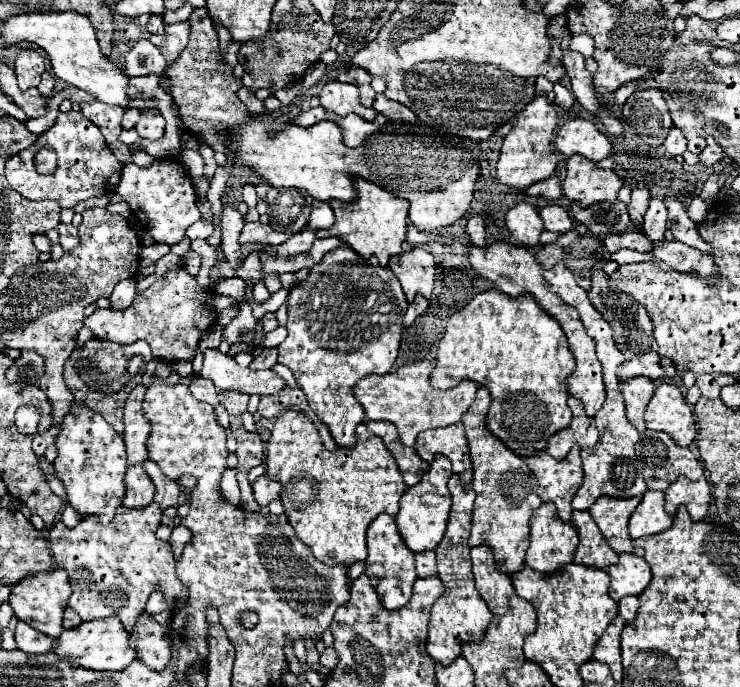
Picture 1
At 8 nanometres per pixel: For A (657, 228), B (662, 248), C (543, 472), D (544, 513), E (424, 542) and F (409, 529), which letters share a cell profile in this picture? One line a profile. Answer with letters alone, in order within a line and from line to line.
A
B
C
D
E F

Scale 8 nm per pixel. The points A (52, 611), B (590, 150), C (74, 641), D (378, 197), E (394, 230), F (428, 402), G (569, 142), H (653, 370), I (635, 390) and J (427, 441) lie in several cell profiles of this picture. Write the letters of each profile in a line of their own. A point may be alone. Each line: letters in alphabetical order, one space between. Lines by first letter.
A
B G
C
D E
F
H
I
J

